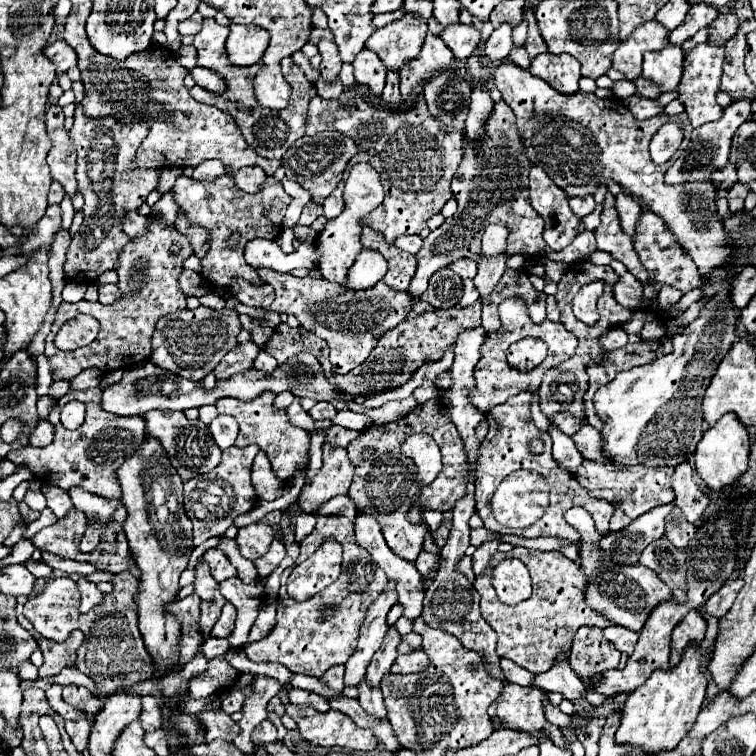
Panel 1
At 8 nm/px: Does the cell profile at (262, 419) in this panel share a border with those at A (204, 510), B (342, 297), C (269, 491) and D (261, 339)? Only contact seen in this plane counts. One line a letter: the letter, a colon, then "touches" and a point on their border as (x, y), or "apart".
A: touches (247, 445)
B: apart
C: touches (271, 467)
D: apart

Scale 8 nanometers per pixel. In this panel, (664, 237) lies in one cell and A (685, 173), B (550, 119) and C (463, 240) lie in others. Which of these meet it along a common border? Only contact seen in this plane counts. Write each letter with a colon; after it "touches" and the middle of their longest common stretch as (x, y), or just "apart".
A: apart
B: touches (676, 241)
C: apart

